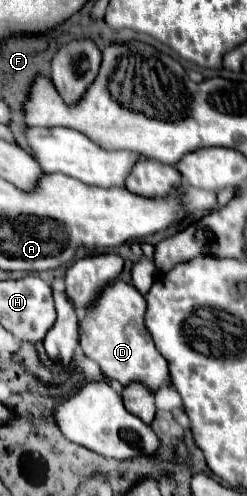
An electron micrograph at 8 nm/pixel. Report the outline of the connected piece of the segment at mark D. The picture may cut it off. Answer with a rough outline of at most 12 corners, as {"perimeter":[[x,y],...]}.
{"perimeter":[[106,284],[80,316],[80,348],[106,378],[170,386],[144,328],[146,300]]}

